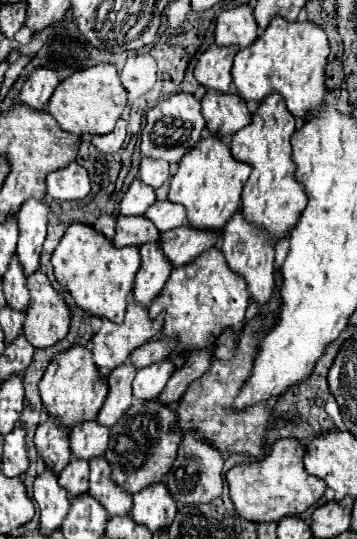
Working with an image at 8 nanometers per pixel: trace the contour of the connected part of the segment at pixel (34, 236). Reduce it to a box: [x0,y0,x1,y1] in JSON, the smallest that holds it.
[16,199,50,275]

